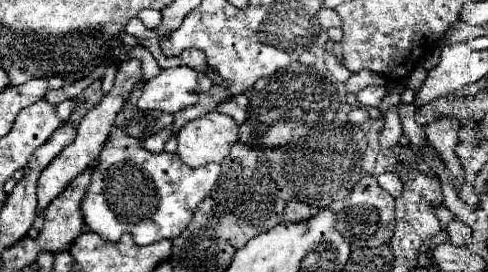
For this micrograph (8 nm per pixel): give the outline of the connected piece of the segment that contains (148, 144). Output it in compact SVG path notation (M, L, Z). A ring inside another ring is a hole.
M169 124L165 130L161 130L159 134L155 134L155 136L149 136L147 140L145 140L145 148L147 150L151 150L151 152L163 152L163 148L165 148L165 142L167 142L167 138L171 138L171 136L175 136L175 124Z

